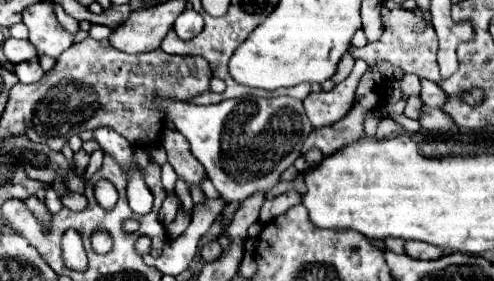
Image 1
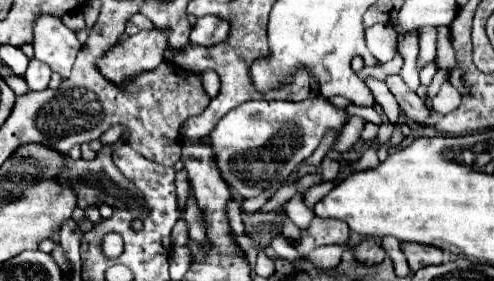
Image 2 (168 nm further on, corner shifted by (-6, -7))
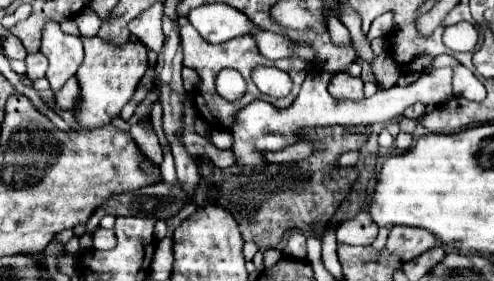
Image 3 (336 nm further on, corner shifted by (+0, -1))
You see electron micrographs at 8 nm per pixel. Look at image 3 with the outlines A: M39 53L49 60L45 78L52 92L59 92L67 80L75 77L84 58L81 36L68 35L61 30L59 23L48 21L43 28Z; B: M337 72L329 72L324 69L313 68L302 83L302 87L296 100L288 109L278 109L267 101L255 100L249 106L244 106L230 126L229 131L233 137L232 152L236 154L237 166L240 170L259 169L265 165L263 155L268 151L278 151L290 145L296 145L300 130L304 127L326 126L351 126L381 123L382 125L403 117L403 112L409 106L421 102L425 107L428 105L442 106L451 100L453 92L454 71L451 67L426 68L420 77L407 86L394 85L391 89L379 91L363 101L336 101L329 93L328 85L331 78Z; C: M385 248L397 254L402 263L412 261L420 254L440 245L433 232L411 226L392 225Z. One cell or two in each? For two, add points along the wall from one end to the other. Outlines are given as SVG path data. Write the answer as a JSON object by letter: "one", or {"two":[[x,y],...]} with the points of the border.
{"A":"one","B":"one","C":"one"}

